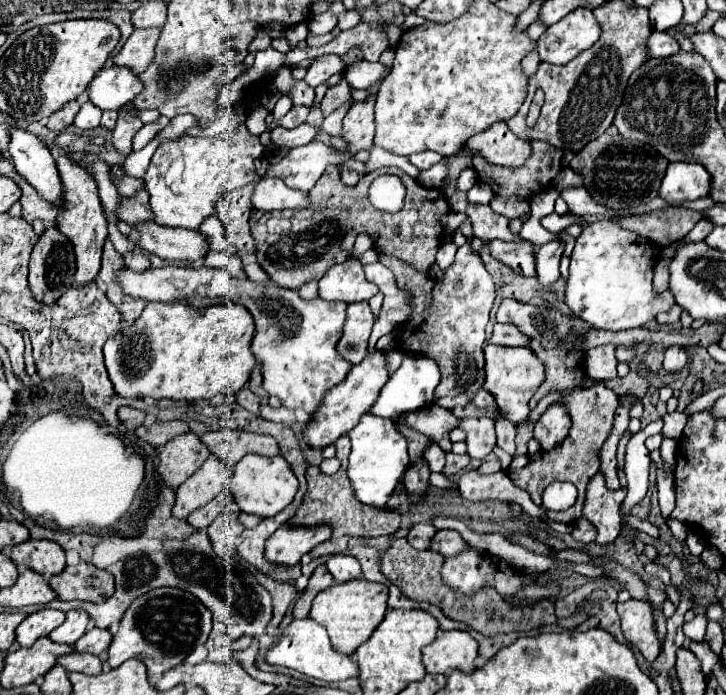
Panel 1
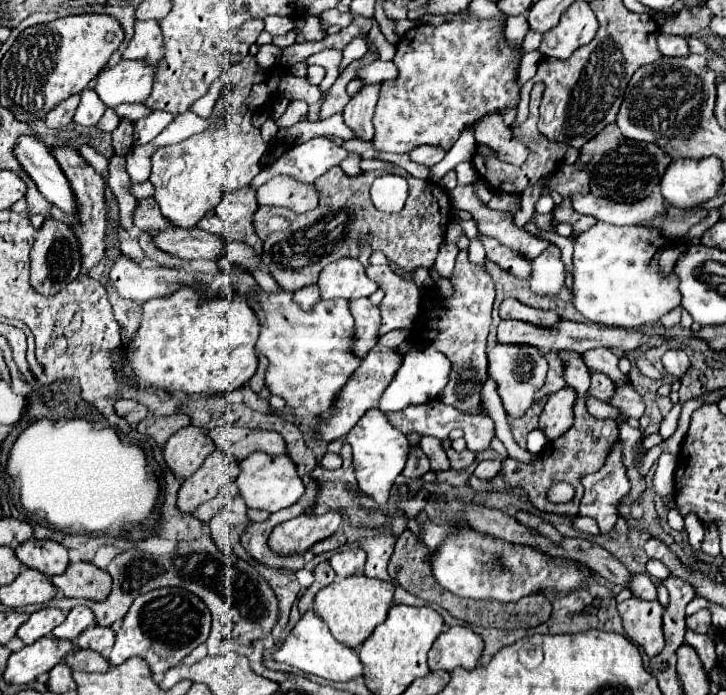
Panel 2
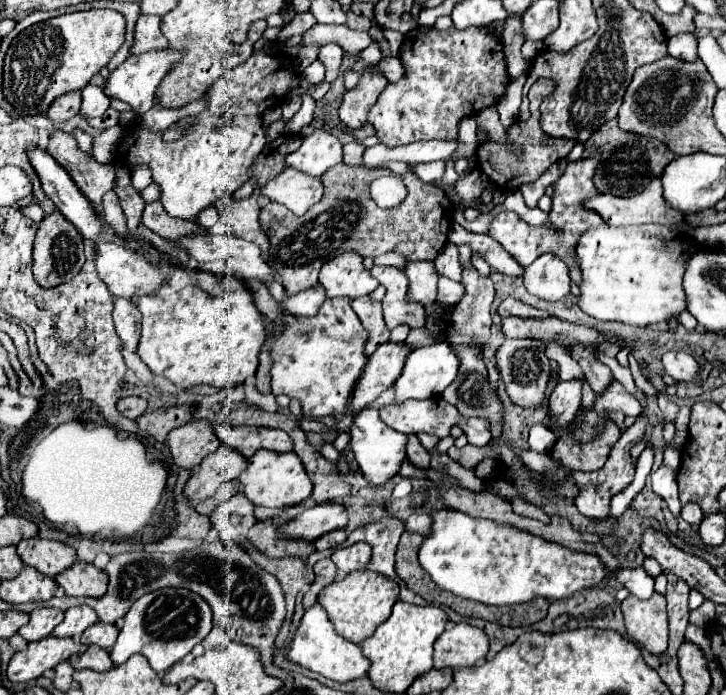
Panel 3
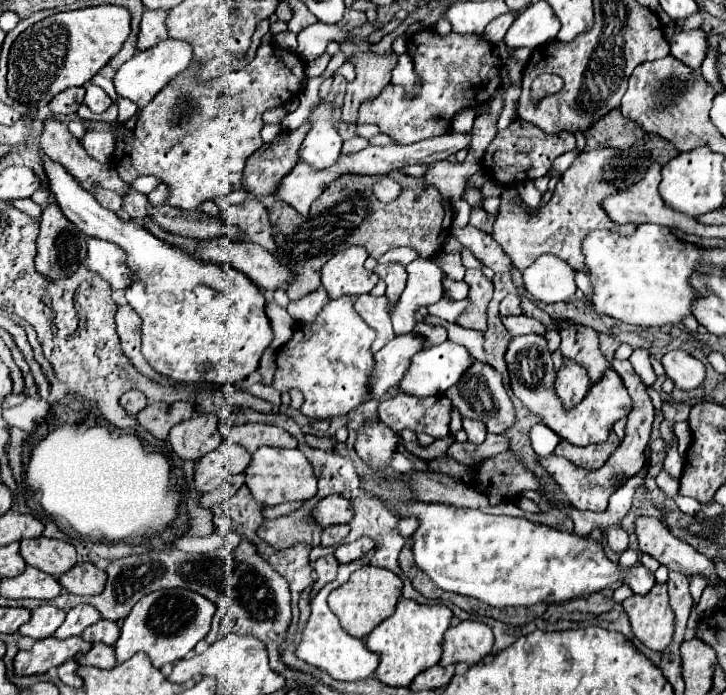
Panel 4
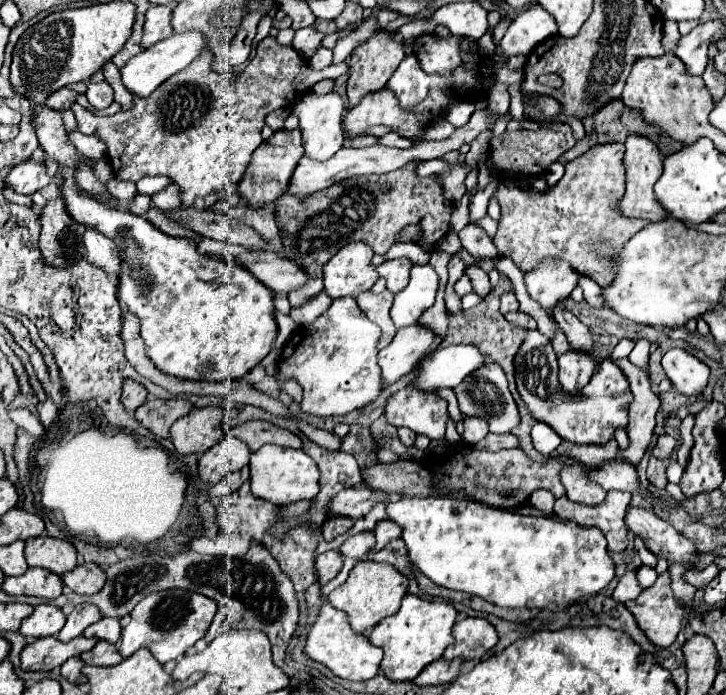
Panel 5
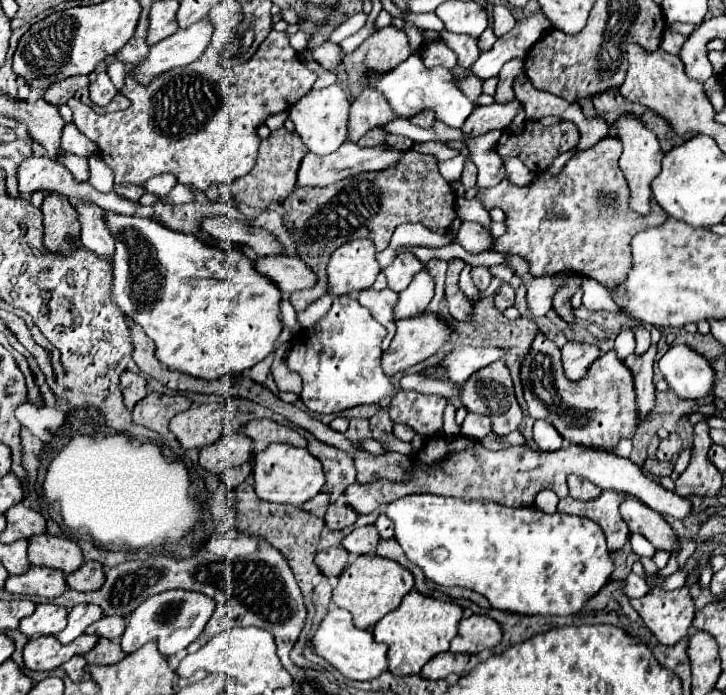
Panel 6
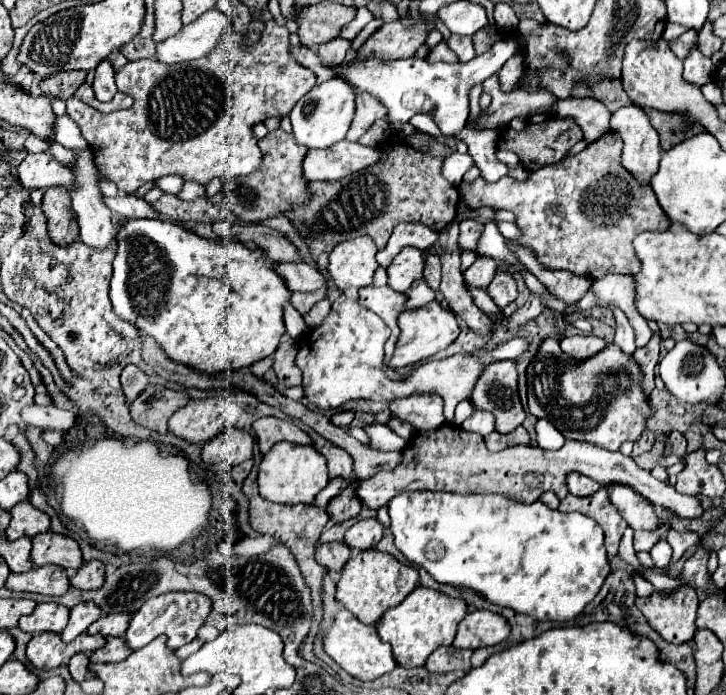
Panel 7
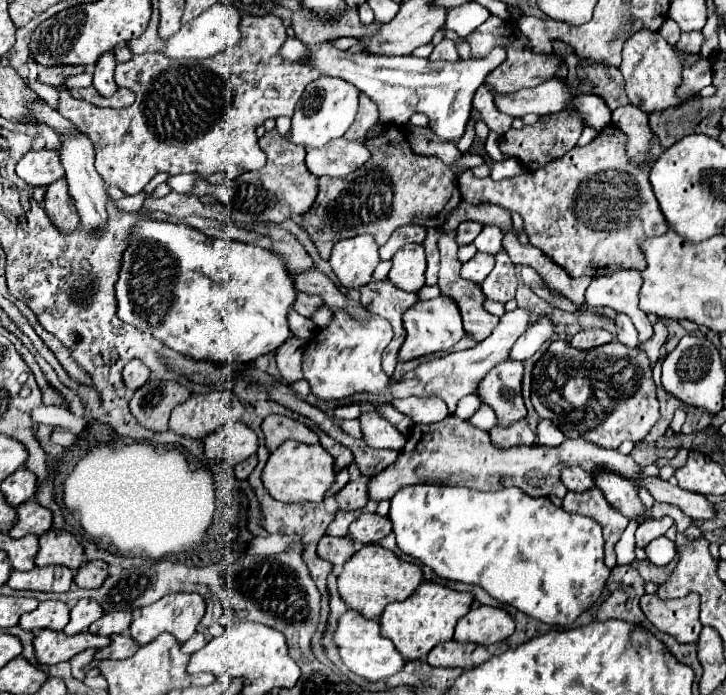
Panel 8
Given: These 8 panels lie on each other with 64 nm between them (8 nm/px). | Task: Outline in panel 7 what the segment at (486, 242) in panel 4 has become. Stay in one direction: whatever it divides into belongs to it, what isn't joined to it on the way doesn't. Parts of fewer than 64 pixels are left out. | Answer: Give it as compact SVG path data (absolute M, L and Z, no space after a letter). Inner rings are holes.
M462 220L460 222L460 248L462 250L476 250L478 236L482 234L484 224L476 220Z

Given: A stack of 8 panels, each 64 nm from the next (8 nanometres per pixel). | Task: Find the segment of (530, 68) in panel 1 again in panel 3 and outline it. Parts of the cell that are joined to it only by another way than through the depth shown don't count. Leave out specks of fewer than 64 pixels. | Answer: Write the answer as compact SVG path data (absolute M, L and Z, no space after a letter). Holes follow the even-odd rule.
M526 72L516 78L514 82L508 84L506 88L506 94L500 98L498 102L498 112L500 112L500 122L504 126L510 126L514 120L516 120L516 114L518 114L518 106L520 106L520 100L522 100L522 86L526 82Z

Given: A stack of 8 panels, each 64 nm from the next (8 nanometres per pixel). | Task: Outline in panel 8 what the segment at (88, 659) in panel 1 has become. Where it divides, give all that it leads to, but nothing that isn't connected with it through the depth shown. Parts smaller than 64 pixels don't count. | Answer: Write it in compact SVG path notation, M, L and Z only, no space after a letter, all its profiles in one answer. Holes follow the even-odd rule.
M114 634L110 638L112 638L112 644L108 648L98 650L96 660L104 660L104 658L122 660L122 658L128 658L128 656L136 654L138 648L140 648L140 644L130 634Z

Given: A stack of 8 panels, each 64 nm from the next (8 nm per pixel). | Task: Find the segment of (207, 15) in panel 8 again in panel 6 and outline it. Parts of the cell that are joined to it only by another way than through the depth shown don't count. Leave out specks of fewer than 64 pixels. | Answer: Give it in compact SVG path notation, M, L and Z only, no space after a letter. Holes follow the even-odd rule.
M206 16L190 28L182 28L176 34L164 38L162 42L154 44L148 58L136 66L136 78L140 82L150 82L150 78L162 74L162 70L186 66L198 60L206 52L212 34L214 24Z

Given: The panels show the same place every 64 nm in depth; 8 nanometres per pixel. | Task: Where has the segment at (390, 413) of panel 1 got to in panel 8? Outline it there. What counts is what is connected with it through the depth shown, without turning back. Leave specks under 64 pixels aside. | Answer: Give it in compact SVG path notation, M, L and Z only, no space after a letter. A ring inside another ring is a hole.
M540 316L538 322L530 324L528 330L518 338L518 342L514 344L510 358L514 360L528 360L534 352L538 352L548 340L552 340L554 336L554 322L548 316Z

